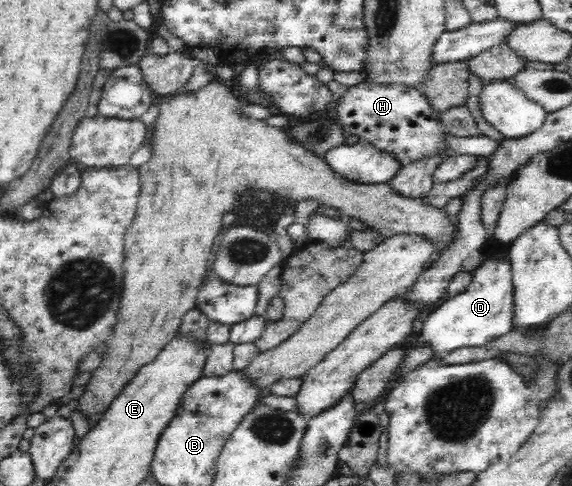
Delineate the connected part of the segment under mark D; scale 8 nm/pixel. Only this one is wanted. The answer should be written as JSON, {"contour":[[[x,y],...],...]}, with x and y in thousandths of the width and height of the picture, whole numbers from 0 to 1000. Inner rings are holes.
{"contour":[[[851,533],[825,558],[825,578],[820,588],[795,609],[773,615],[766,632],[750,646],[736,683],[736,704],[750,704],[759,724],[788,724],[806,714],[844,714],[858,700],[886,687],[899,675],[899,588],[890,537],[879,533]]]}

